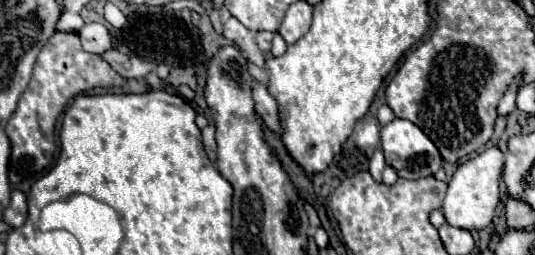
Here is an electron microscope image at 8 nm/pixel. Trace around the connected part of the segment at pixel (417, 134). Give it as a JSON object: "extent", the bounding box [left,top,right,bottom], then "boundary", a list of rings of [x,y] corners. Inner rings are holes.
{"extent":[382,118,442,180],"boundary":[[[394,118],[382,128],[382,150],[386,156],[386,164],[390,164],[398,172],[398,176],[406,180],[432,176],[442,168],[442,156],[436,144],[432,144],[432,140],[410,120]]]}

